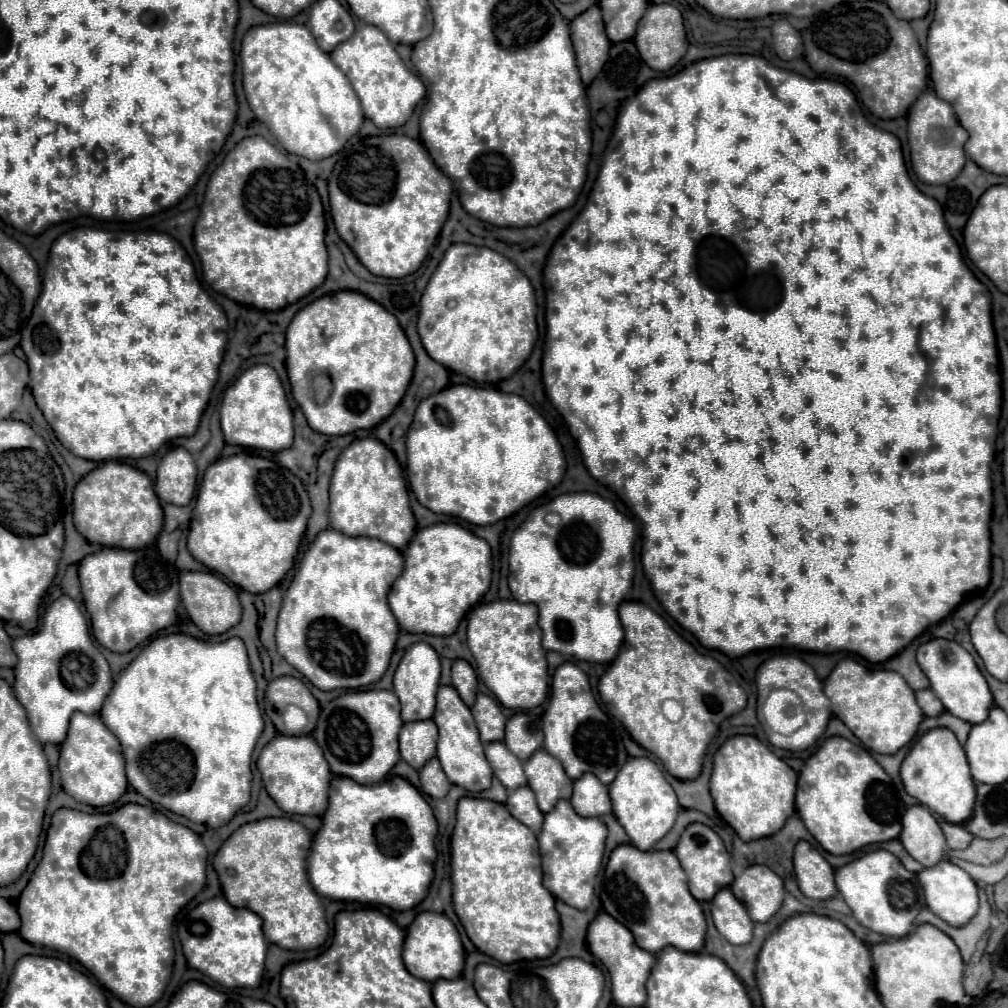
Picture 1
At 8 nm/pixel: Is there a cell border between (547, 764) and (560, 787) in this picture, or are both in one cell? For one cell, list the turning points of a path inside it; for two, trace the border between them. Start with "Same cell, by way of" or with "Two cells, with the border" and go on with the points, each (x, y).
Same cell, by way of (555, 764)

